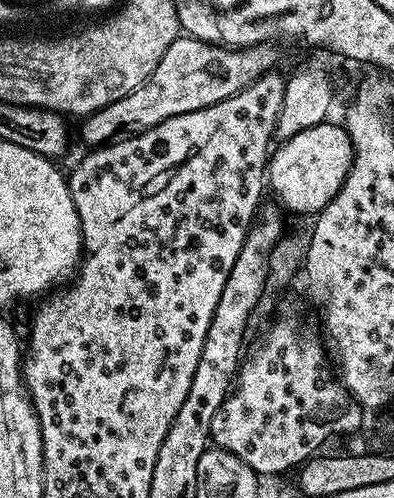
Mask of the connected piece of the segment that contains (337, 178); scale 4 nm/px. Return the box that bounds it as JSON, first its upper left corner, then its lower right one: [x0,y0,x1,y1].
[268,120,354,215]

